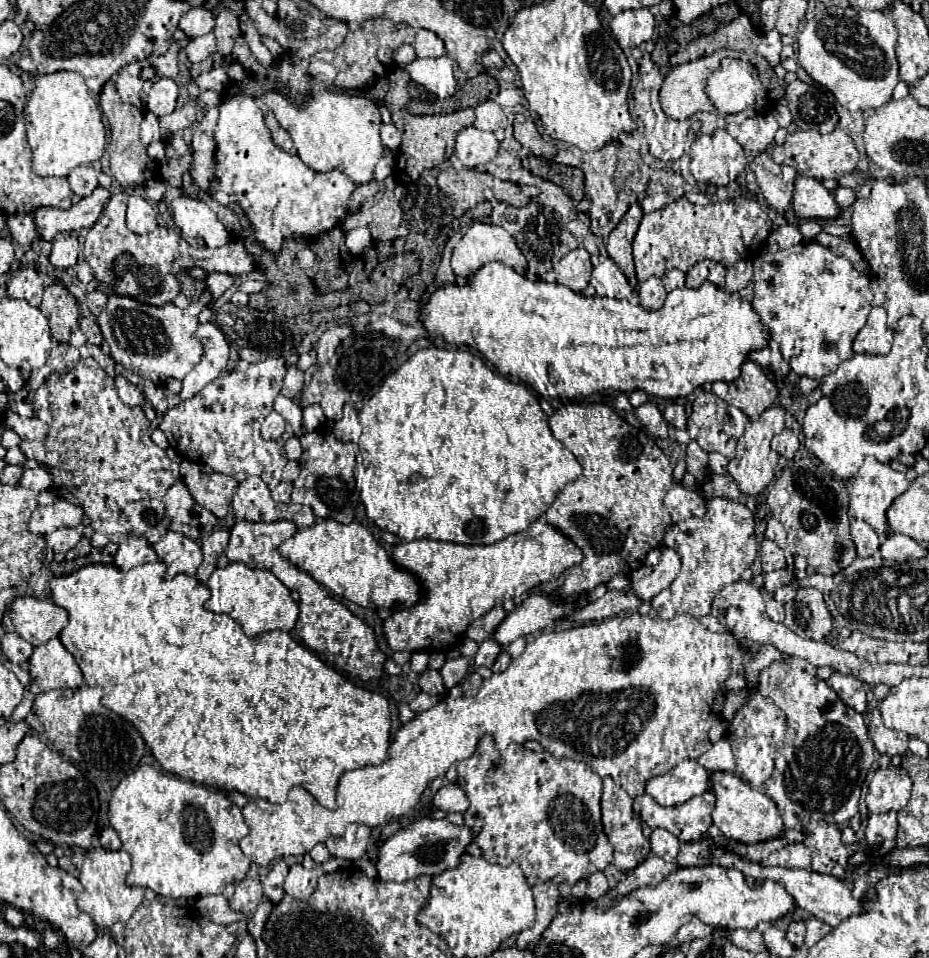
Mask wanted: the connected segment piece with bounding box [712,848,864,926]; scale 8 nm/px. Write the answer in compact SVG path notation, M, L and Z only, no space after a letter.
M716 848L712 850L712 856L720 860L722 866L728 866L728 868L736 868L740 870L752 884L758 882L758 880L764 880L764 878L770 878L770 880L776 880L778 884L782 884L790 896L796 900L796 904L800 908L804 908L806 912L810 912L814 918L818 918L820 922L826 922L828 926L838 926L842 920L846 920L848 916L852 914L858 914L864 910L862 902L860 900L854 900L852 892L850 892L850 886L840 880L840 878L834 878L832 874L818 874L814 870L798 870L798 868L780 868L780 866L760 866L756 862L746 862L738 856L734 856L732 852L726 852L722 848Z

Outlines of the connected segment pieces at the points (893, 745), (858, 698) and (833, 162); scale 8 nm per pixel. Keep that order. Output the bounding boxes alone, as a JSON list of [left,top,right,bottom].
[[868,708,908,756],[828,672,866,712],[770,128,858,180]]

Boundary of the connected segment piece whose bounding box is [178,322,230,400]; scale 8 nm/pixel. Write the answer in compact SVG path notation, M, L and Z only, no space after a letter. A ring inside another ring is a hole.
M206 322L196 330L196 338L204 346L204 354L200 364L190 374L186 374L180 382L180 398L186 400L198 394L206 384L218 378L226 370L226 362L230 356L230 344L216 324Z

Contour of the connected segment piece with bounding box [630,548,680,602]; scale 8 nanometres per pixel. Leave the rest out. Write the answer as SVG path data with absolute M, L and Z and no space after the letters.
M662 550L660 562L656 566L641 566L630 576L630 590L632 594L642 600L650 602L658 592L668 588L680 570L680 558L674 550Z

